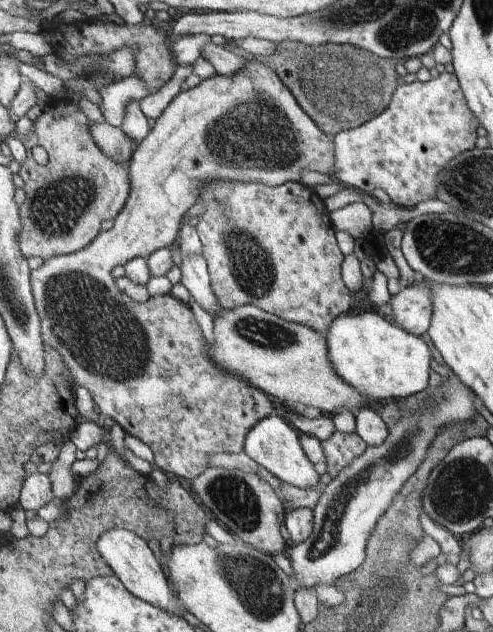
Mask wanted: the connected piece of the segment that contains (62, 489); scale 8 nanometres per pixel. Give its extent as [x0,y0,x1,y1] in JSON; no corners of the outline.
[49,441,76,501]

